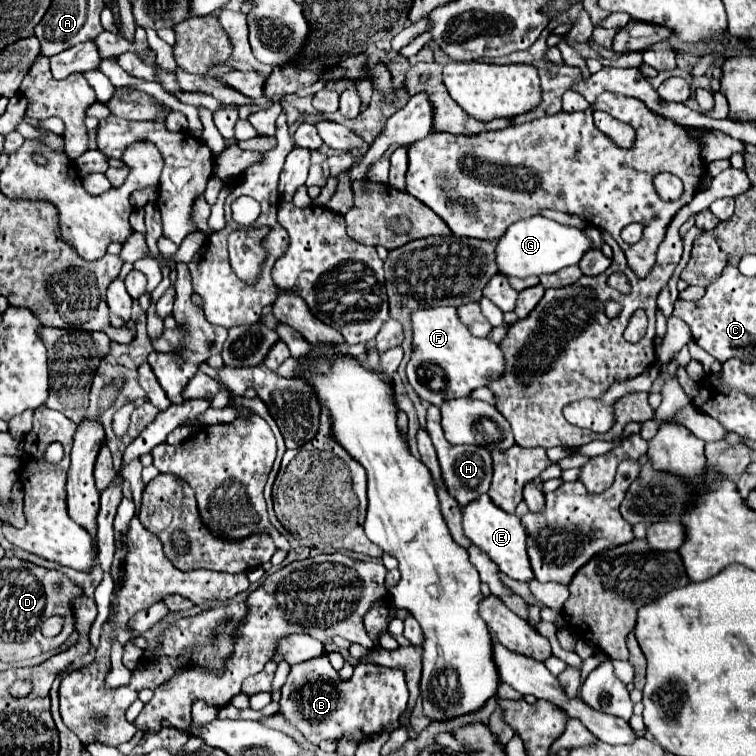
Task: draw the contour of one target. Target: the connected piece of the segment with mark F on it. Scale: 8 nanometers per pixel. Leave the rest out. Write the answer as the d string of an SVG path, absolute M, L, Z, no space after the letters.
M420 308L410 314L410 324L412 356L406 364L406 376L422 400L440 406L446 400L468 396L474 388L484 386L504 372L504 356L498 344L472 336L458 320L456 308Z

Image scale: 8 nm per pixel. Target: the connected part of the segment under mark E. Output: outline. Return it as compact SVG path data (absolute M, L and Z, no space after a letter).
M482 494L478 500L462 508L462 526L466 536L498 564L500 572L522 582L528 582L534 578L528 562L528 554L526 554L526 534L524 534L524 528L520 526L520 518L504 512L502 508L496 508L496 504L490 500L488 494Z

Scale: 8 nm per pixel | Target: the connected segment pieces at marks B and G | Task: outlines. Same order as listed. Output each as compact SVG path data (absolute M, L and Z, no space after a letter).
M318 656L308 662L294 664L286 684L282 686L282 698L280 698L280 716L292 724L310 744L320 744L324 740L350 740L350 742L362 742L370 736L376 736L384 732L384 728L400 718L400 714L406 710L408 704L408 686L404 672L398 668L386 668L380 664L358 664L354 668L354 676L350 680L340 680L338 672L332 668L330 660L326 656Z
M532 216L526 220L520 220L512 224L506 234L496 244L496 264L498 272L506 278L530 278L540 274L558 272L560 268L578 264L582 254L590 250L590 240L586 238L584 230L574 226L562 226L554 220L548 220L544 216Z

